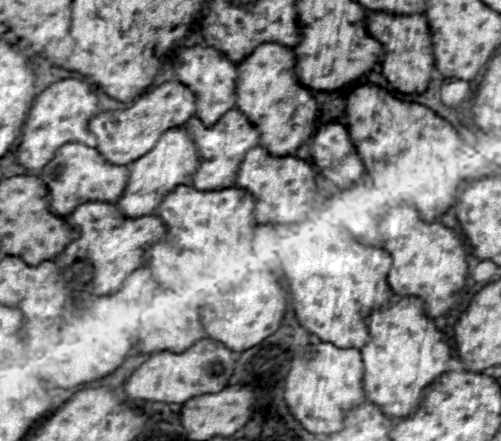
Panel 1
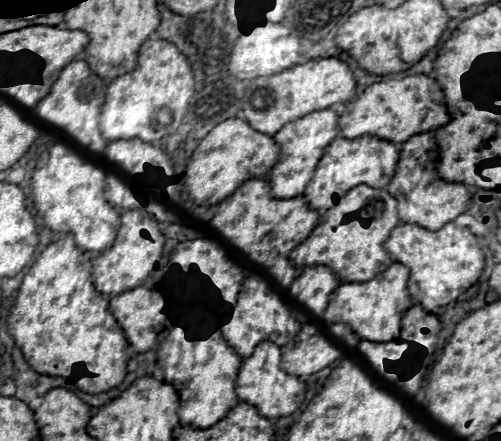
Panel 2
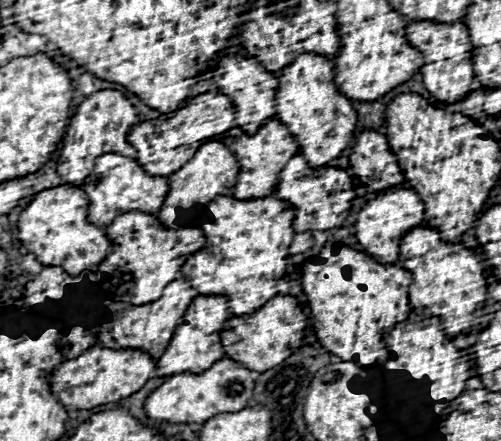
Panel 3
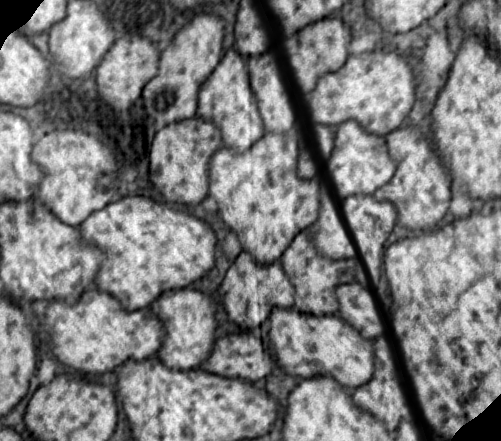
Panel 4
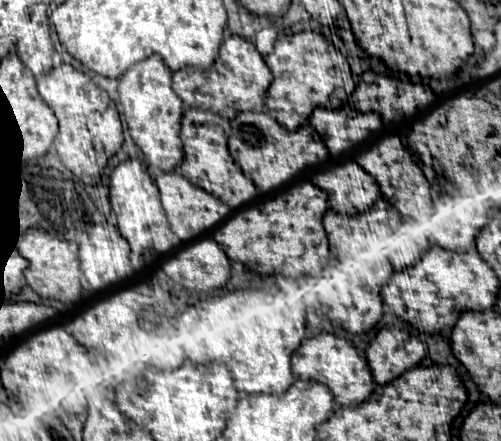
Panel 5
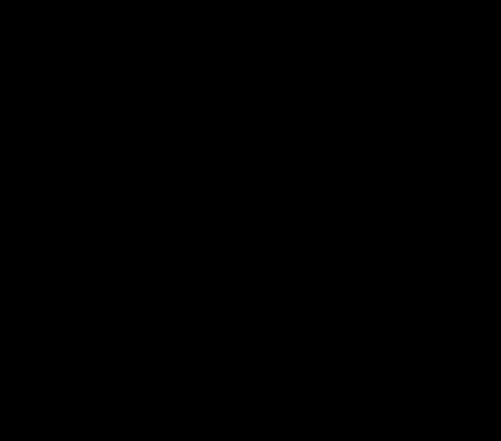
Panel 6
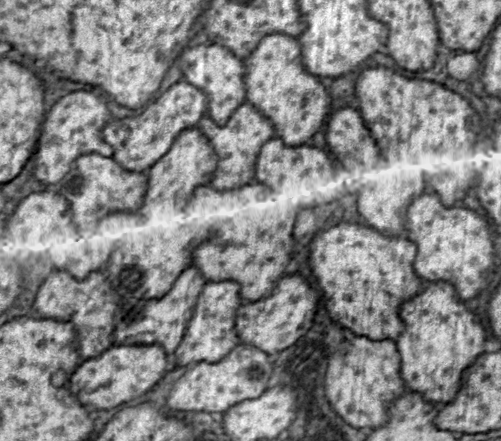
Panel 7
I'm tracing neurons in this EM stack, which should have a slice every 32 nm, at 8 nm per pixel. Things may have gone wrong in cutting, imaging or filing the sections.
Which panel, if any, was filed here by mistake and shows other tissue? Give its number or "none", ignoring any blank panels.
none

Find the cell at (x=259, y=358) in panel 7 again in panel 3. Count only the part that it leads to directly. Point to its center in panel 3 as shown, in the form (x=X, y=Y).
(x=226, y=388)

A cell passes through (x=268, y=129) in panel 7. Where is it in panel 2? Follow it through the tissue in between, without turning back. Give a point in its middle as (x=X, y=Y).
(x=259, y=312)

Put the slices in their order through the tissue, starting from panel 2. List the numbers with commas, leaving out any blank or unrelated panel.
2, 5, 4, 3, 1, 7

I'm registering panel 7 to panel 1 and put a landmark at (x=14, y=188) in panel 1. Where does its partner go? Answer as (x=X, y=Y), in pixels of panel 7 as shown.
(x=33, y=205)

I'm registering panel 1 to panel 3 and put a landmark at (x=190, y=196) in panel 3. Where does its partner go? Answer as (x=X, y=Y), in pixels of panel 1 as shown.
(x=147, y=185)

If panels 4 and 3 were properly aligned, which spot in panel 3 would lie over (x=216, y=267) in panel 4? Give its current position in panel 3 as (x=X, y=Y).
(x=326, y=240)

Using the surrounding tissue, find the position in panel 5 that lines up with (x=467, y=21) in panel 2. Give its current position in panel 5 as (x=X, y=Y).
(x=66, y=42)

